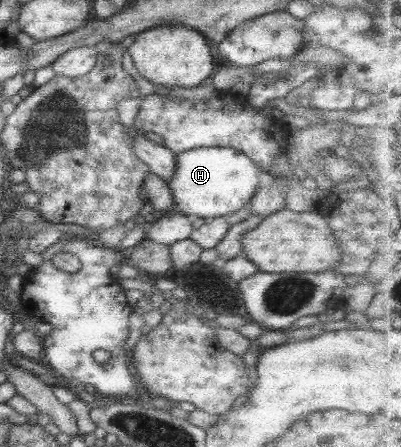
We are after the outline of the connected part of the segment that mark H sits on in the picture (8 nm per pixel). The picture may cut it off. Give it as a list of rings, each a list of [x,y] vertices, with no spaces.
[[[199,147],[178,152],[175,166],[167,181],[173,211],[200,219],[219,218],[246,206],[253,196],[260,171],[246,155],[229,147]]]

